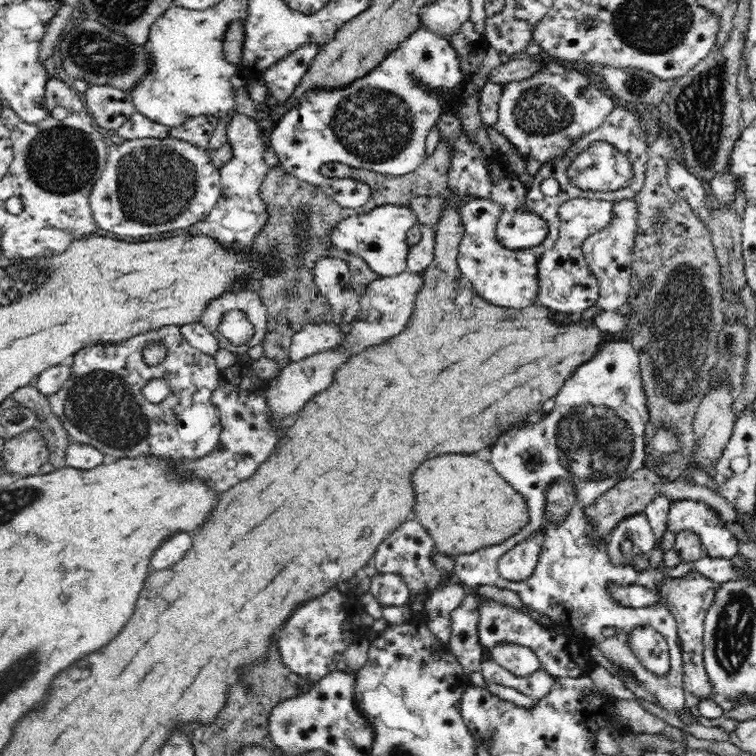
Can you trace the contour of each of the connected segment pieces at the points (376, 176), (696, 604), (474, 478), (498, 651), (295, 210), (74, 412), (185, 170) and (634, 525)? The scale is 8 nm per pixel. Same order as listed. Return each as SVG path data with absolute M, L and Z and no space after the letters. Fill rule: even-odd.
M440 142L436 146L432 155L428 156L426 160L411 173L403 175L384 175L377 172L364 172L364 182L372 189L372 198L370 202L364 204L364 210L373 209L374 206L382 206L385 204L404 205L409 206L410 200L419 196L434 196L440 194L447 186L447 170L450 166L451 154L453 148L445 142Z
M692 570L682 577L664 579L658 588L638 584L612 586L612 595L622 606L652 608L653 606L662 605L663 608L669 610L669 613L675 619L679 645L682 649L683 687L700 700L712 699L716 694L713 683L710 682L709 674L706 673L702 652L704 650L703 636L706 613L713 605L719 585L714 579L700 574L699 571Z
M446 454L426 460L414 472L414 490L414 514L444 555L470 554L486 546L502 544L530 520L524 498L496 474L490 462L472 454Z
M496 643L489 648L491 659L515 675L531 675L541 668L537 654L519 643Z
M280 164L269 168L259 191L266 205L268 218L264 228L256 234L254 244L258 246L258 250L266 250L270 242L282 242L282 254L286 254L286 270L282 270L278 278L266 278L266 282L262 282L260 299L268 312L267 333L262 344L265 357L274 359L280 368L284 368L291 362L289 347L292 336L302 330L305 324L326 323L326 300L318 298L318 294L312 296L312 290L316 292L316 286L312 282L310 272L310 244L314 268L320 258L330 256L330 230L338 228L340 220L352 216L350 212L360 214L362 208L342 208L316 185L299 181L295 176L288 174Z
M178 325L148 330L146 334L129 338L122 345L87 347L73 357L70 367L70 376L66 382L48 400L72 442L92 445L102 454L111 454L118 459L149 454L199 459L212 452L219 443L222 424L219 412L212 403L212 392L221 382L221 371L210 354L190 346ZM154 348L162 349L164 353L158 363L150 363L145 359L145 350ZM156 377L175 387L175 391L170 391L162 402L151 403L141 390Z
M135 138L126 139L120 146L114 143L107 151L106 166L89 196L94 220L106 232L140 238L180 230L200 222L217 205L221 195L219 168L210 162L210 154L204 148L177 138Z
M643 512L632 514L632 516L621 520L610 532L605 544L608 559L614 566L633 565L641 554L646 554L654 547L655 536L651 524ZM623 540L632 541L630 554L621 552L620 543Z

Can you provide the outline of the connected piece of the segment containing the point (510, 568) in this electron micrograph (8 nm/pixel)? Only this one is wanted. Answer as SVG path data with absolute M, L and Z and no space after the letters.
M538 532L514 546L498 560L499 576L510 582L522 582L532 576L538 563L543 535Z

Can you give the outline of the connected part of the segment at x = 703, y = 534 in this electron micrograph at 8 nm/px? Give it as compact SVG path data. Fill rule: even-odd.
M672 499L667 521L672 532L691 530L698 534L704 550L713 558L732 560L738 552L738 539L705 502Z

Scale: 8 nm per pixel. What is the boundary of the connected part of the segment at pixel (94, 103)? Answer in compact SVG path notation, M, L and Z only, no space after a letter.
M90 85L82 96L97 126L113 132L136 111L130 91L112 86Z

